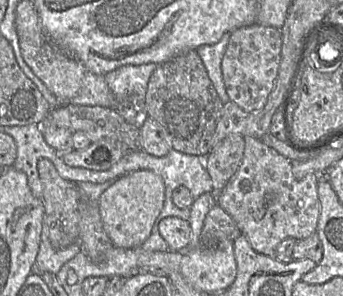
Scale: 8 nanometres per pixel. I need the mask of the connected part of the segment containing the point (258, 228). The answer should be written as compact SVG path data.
M246 136L244 140L241 164L223 190L215 196L215 203L233 218L255 252L273 256L283 240L302 240L316 233L320 214L317 193L319 175L308 174L296 179L289 159L261 139Z

